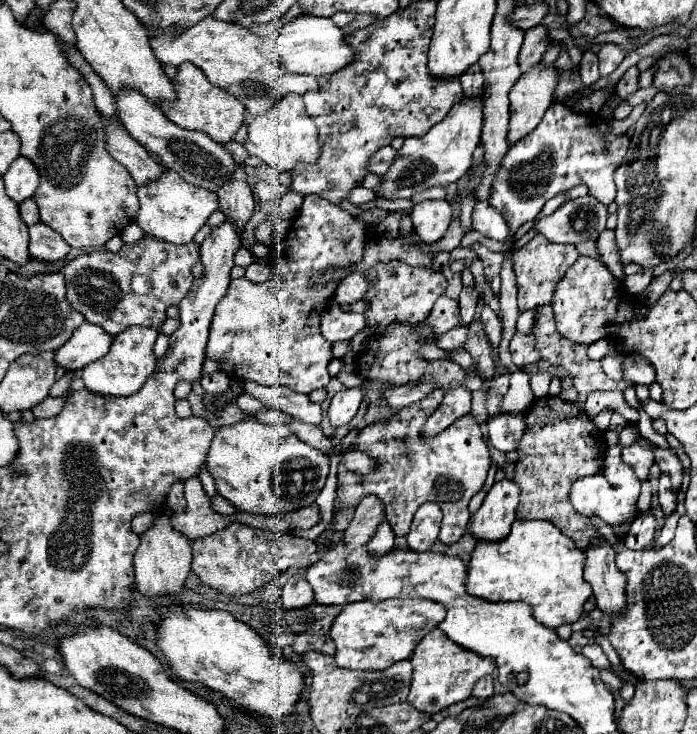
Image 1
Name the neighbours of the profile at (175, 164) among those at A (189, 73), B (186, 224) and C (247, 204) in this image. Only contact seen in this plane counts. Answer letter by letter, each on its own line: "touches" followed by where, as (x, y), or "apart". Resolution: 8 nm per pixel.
A: touches (189, 129)
B: touches (191, 183)
C: touches (228, 181)

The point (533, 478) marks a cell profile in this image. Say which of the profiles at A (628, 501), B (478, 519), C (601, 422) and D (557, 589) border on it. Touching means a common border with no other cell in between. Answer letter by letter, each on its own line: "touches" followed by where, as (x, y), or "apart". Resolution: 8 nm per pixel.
A: touches (584, 476)
B: touches (519, 496)
C: touches (596, 426)
D: touches (556, 527)

